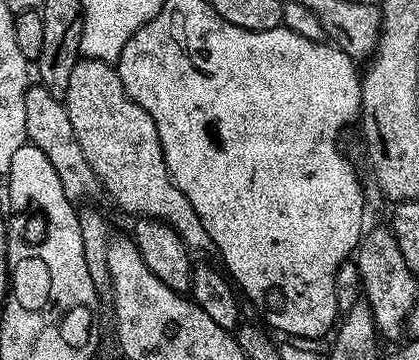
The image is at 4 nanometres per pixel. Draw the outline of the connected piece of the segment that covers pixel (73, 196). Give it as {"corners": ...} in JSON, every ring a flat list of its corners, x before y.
{"corners":[[34,83,26,93,26,112,29,144,40,147,40,151,48,155,48,163,56,167,56,175,60,175,60,183,64,183,64,191,70,200,76,203,80,201,80,197,92,196,100,189,100,182,84,151,80,151,80,143,76,139,76,131,72,131,65,104,52,98,43,85]]}

